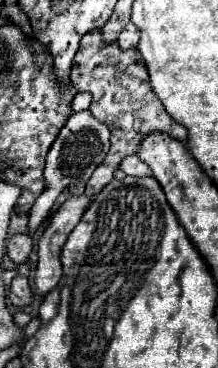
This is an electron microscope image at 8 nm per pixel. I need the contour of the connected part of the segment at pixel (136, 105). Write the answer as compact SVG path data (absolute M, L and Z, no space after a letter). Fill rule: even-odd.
M94 29L86 33L80 41L80 49L74 57L72 71L70 71L72 85L76 85L78 91L90 91L92 93L92 105L90 111L96 119L104 121L108 129L112 131L112 147L102 161L102 165L92 173L92 177L86 183L86 195L96 195L102 187L106 187L114 173L118 171L122 159L126 155L136 155L140 149L140 143L150 133L166 133L182 143L188 141L188 129L184 129L180 123L176 123L166 109L162 107L160 99L150 89L148 71L138 61L138 51L122 51L116 41L106 43L100 35L100 29Z

